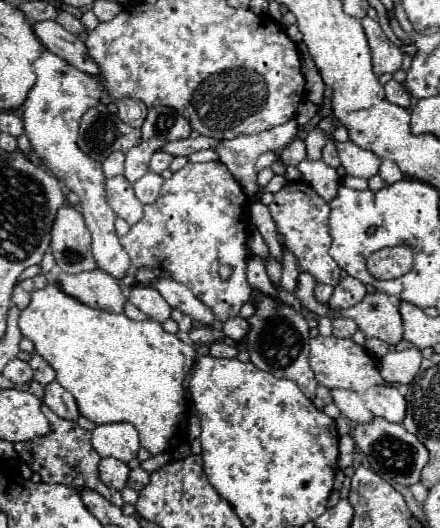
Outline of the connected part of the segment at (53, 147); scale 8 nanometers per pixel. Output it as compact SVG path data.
M44 51L42 57L34 63L34 71L38 75L36 85L28 93L28 99L22 107L22 119L24 119L24 133L28 135L32 149L38 153L38 157L44 161L44 165L64 183L80 195L82 199L82 215L84 221L92 233L92 255L96 261L96 267L104 273L110 273L114 279L124 279L126 271L130 267L128 253L120 245L118 235L114 231L114 211L106 203L106 191L104 191L104 173L102 165L94 159L88 159L78 147L76 147L76 135L78 135L78 123L84 111L98 105L100 95L104 87L96 77L84 75L82 71L76 71L76 67L64 63L64 59L52 55L50 51Z

